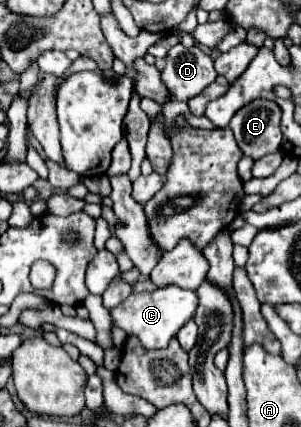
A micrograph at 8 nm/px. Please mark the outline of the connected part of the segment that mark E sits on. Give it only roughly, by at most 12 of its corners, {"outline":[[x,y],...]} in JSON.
{"outline":[[257,98],[229,122],[253,160],[279,150],[281,108]]}

